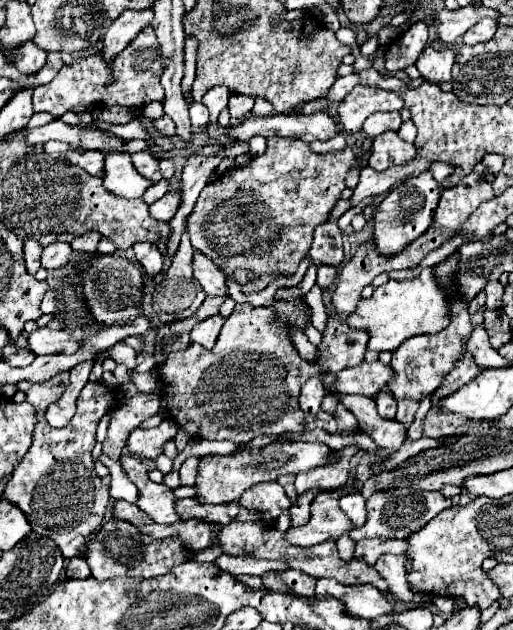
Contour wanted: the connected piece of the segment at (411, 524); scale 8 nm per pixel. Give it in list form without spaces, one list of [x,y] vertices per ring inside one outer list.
[[[390,488],[390,490],[376,490],[366,502],[368,508],[368,520],[362,528],[354,528],[350,532],[352,540],[362,538],[408,538],[410,534],[418,532],[428,524],[436,514],[452,506],[448,498],[444,498],[440,492],[426,492],[426,490],[412,490],[412,488]]]

